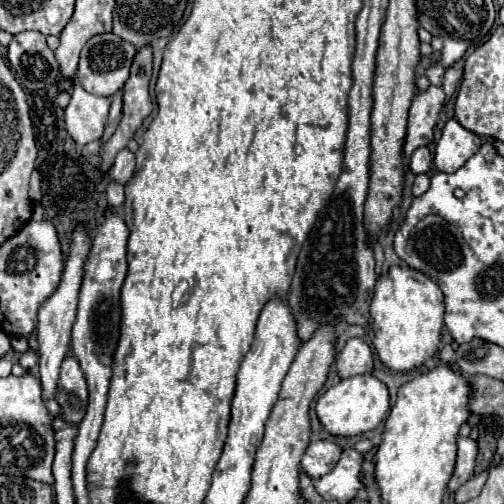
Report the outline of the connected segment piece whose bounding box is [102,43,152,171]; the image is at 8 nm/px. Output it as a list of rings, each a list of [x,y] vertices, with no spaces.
[[[148,43],[142,49],[138,49],[130,67],[130,77],[124,83],[122,119],[116,133],[104,145],[104,153],[102,153],[104,171],[112,165],[116,153],[126,147],[126,143],[132,139],[132,135],[142,125],[142,121],[152,113],[152,101],[148,93],[150,77],[152,77],[152,45]]]

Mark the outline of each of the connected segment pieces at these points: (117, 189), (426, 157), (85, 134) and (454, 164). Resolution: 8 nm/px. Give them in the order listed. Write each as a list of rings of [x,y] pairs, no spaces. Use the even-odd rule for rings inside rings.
[[[110,182],[106,191],[108,208],[118,209],[125,200],[124,185]]]
[[[418,147],[410,157],[410,171],[412,173],[426,173],[432,165],[432,153],[428,147]]]
[[[76,85],[68,107],[64,109],[66,131],[78,143],[86,145],[90,141],[98,141],[102,137],[108,111],[110,111],[110,97],[98,97],[84,87]]]
[[[450,119],[434,151],[434,165],[438,171],[454,173],[458,171],[482,145],[482,137],[464,129],[456,119]]]

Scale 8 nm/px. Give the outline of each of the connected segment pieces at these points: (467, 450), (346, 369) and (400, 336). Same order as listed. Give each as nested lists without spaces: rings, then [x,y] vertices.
[[[458,437],[458,459],[456,459],[456,469],[454,475],[448,483],[450,491],[456,491],[458,487],[462,487],[472,475],[474,475],[474,467],[476,467],[476,441],[472,441],[470,437]]]
[[[350,339],[340,351],[336,359],[336,367],[342,379],[370,373],[374,367],[374,355],[372,355],[370,345],[364,343],[362,339]]]
[[[400,263],[376,281],[370,315],[374,329],[372,343],[380,361],[392,371],[410,371],[420,367],[424,359],[432,357],[438,349],[444,325],[444,293],[430,277]]]

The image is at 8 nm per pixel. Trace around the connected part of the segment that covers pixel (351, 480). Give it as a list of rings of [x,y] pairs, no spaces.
[[[354,447],[344,449],[338,465],[330,473],[326,473],[314,481],[316,491],[326,501],[340,501],[340,503],[352,501],[356,497],[356,493],[364,489],[364,485],[360,481],[362,461],[364,461],[362,453],[358,453]]]

